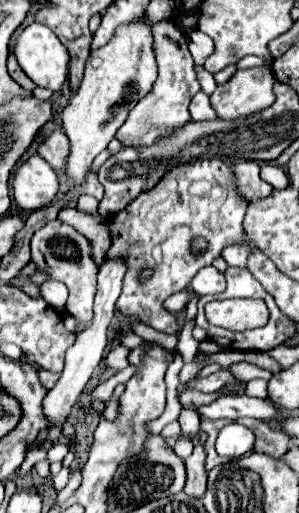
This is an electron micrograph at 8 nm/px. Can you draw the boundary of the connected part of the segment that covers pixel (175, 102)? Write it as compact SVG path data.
M160 20L158 24L150 24L150 32L154 36L154 54L158 62L158 78L152 86L152 92L148 94L148 102L138 102L126 122L116 132L116 138L122 146L150 146L158 140L174 134L176 128L182 128L186 122L190 122L188 104L192 96L200 90L200 84L196 80L194 60L188 50L186 34L172 22L172 20Z

